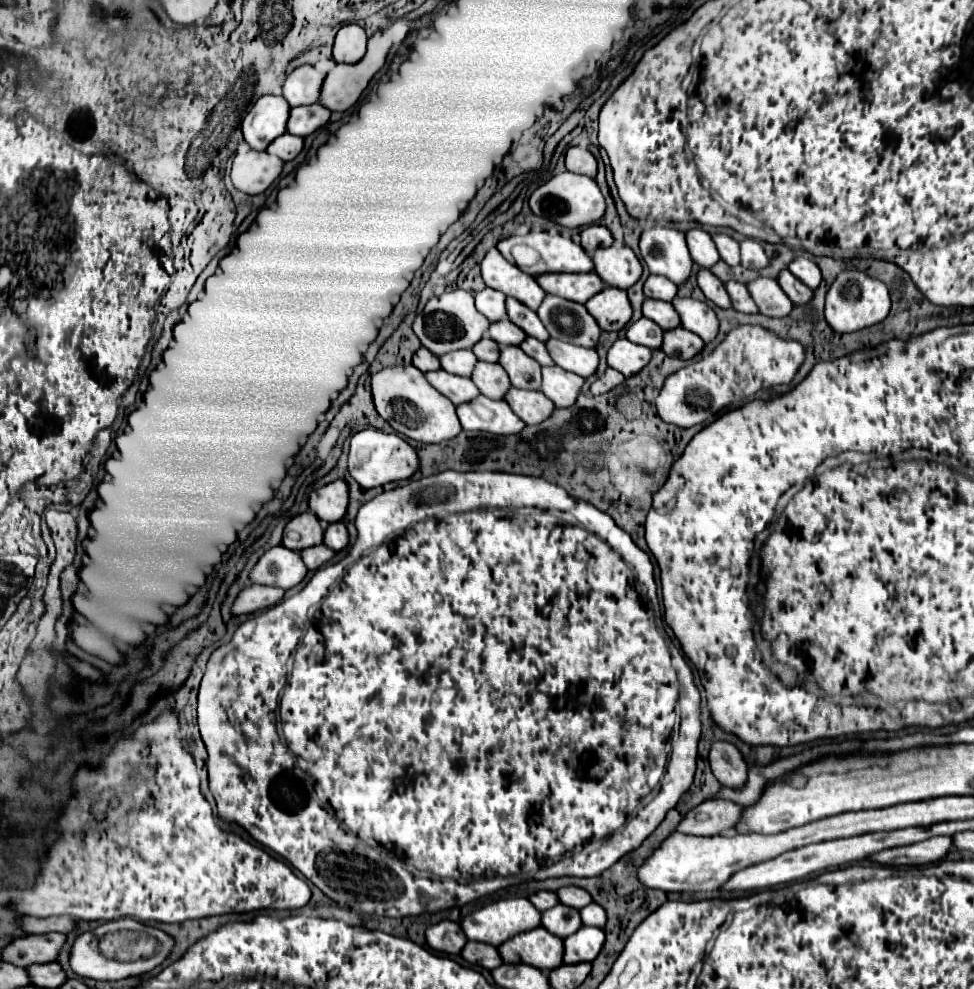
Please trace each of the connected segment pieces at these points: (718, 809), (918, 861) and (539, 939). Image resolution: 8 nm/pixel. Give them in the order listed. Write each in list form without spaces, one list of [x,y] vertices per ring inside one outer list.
[[[704,801],[690,809],[676,825],[676,833],[684,835],[720,835],[732,831],[740,805],[728,805],[728,801]]]
[[[930,837],[920,843],[878,851],[868,861],[878,865],[926,865],[942,859],[952,849],[950,837]]]
[[[536,927],[504,941],[498,953],[504,963],[528,963],[542,971],[550,971],[562,965],[564,943],[544,927]]]

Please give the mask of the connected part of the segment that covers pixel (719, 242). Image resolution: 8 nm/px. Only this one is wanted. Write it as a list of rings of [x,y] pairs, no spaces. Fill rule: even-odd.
[[[714,233],[712,239],[714,239],[716,247],[718,247],[718,253],[720,253],[722,261],[726,261],[728,265],[738,265],[740,263],[740,247],[738,247],[738,241],[734,241],[726,233]]]

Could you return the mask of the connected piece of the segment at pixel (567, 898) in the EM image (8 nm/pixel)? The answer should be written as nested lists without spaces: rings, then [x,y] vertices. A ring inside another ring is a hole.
[[[572,885],[570,887],[560,887],[556,891],[556,895],[558,895],[560,903],[564,903],[568,907],[574,907],[574,909],[580,909],[580,907],[584,907],[584,905],[588,905],[592,901],[588,891],[580,889],[580,887],[572,887]]]

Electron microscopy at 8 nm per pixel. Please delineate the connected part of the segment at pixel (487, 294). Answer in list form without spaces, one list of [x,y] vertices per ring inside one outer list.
[[[482,289],[474,295],[476,299],[476,309],[488,319],[488,321],[500,321],[506,317],[506,307],[504,307],[504,299],[506,295],[496,291],[496,289]]]

